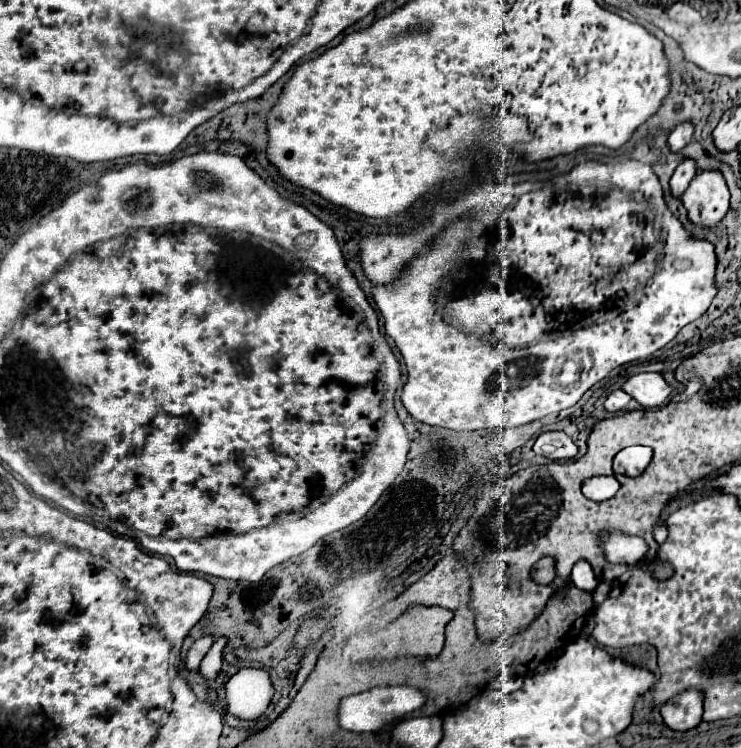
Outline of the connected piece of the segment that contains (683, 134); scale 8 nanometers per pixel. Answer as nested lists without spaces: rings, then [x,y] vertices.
[[[678,125],[668,137],[668,145],[672,153],[682,151],[690,141],[692,141],[692,125]]]

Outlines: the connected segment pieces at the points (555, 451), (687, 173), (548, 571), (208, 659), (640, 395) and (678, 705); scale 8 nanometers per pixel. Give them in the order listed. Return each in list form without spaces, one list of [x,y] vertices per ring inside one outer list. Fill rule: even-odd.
[[[546,431],[536,439],[534,453],[548,459],[570,459],[578,453],[578,445],[564,431]]]
[[[684,161],[682,165],[678,165],[678,169],[674,171],[672,179],[670,179],[670,191],[672,191],[672,197],[682,197],[682,193],[688,189],[690,181],[694,179],[696,175],[696,167],[692,165],[692,161]]]
[[[542,557],[534,567],[532,567],[532,579],[536,583],[548,585],[552,583],[556,577],[556,569],[554,569],[554,561],[550,557]]]
[[[224,637],[216,639],[214,645],[210,647],[208,655],[204,657],[202,665],[200,665],[200,675],[208,681],[214,681],[222,669],[222,649],[224,649]]]
[[[638,373],[630,377],[622,389],[646,409],[664,405],[676,391],[676,387],[670,385],[662,373]]]
[[[686,689],[660,707],[660,715],[670,729],[686,731],[702,721],[704,695],[696,689]]]

